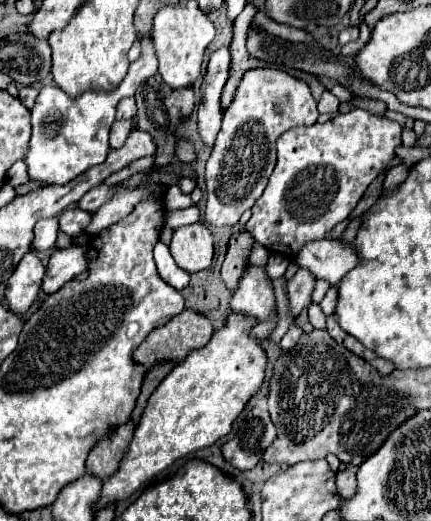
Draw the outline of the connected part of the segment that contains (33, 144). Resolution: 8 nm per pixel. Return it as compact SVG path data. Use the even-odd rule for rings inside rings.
M152 31L140 37L140 43L142 43L142 53L138 61L134 61L128 67L128 75L112 91L86 91L84 95L68 97L56 85L46 85L40 89L36 103L30 109L32 135L28 141L28 151L24 155L30 181L42 181L44 185L66 185L84 171L88 171L90 167L106 161L110 151L108 135L116 119L118 101L134 95L138 85L158 71L158 57L152 41Z

